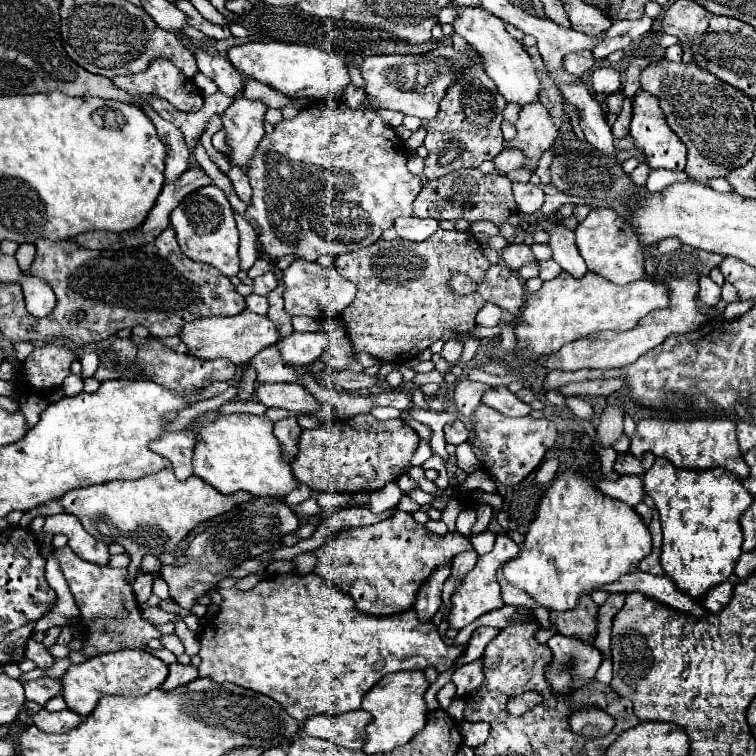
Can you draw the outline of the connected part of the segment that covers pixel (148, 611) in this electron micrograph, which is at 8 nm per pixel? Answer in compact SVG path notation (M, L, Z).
M147 604L141 606L141 614L143 614L143 618L145 618L147 622L151 622L151 624L155 624L155 626L165 624L165 622L175 622L175 620L179 618L179 614L169 614L169 612L161 610L159 606L147 606Z

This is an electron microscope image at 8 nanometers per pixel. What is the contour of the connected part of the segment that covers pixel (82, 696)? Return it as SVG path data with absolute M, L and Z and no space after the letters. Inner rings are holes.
M125 648L109 654L97 654L87 658L83 664L69 666L69 670L61 678L63 698L69 710L77 712L79 716L87 716L103 696L143 696L159 688L165 682L167 674L167 666L147 650Z

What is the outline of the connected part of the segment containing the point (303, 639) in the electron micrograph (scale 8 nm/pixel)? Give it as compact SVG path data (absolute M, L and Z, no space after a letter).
M289 572L265 578L249 592L241 592L235 586L219 592L223 596L221 612L201 634L199 676L207 676L215 682L233 682L265 694L279 702L299 724L323 712L343 714L359 710L363 696L391 672L425 670L429 666L433 666L439 674L447 672L467 648L467 644L445 644L437 626L433 622L419 622L413 608L409 612L401 612L401 616L367 616L355 608L351 596L323 584L323 580L315 574L301 576Z

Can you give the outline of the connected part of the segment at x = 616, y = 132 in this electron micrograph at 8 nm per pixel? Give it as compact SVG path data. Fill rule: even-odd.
M625 98L623 102L623 110L617 116L617 122L613 124L613 136L615 138L623 138L629 134L629 122L631 122L631 112L633 112L633 98Z

